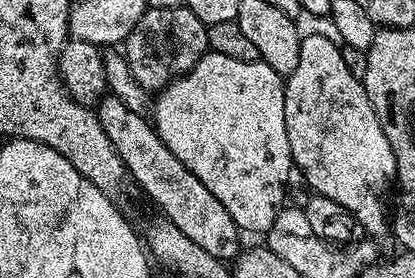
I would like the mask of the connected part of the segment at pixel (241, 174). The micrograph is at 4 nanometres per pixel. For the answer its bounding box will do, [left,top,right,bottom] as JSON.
[151,53,295,233]

